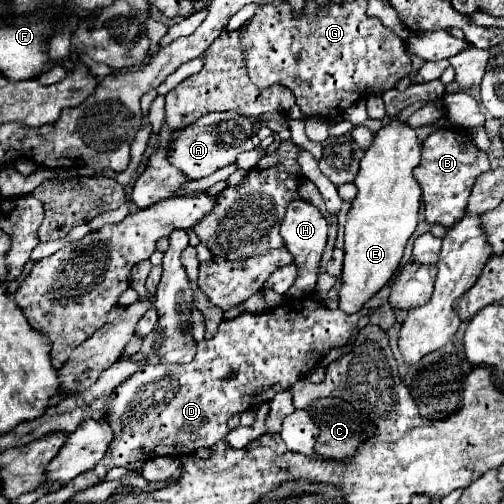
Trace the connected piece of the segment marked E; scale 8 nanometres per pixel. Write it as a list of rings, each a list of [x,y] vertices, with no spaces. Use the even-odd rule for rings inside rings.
[[[391,122],[381,128],[371,148],[365,152],[355,186],[357,196],[351,202],[345,222],[345,262],[341,274],[339,308],[355,314],[363,304],[373,298],[397,272],[405,244],[415,232],[421,188],[413,176],[421,160],[421,142],[413,128],[405,122]]]

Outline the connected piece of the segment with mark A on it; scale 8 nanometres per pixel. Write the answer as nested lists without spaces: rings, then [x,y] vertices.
[[[213,112],[209,116],[201,116],[201,120],[193,122],[183,132],[179,132],[177,140],[171,144],[169,162],[181,168],[191,180],[205,178],[215,170],[233,164],[239,152],[253,150],[255,146],[251,134],[253,134],[253,122],[237,112]]]

